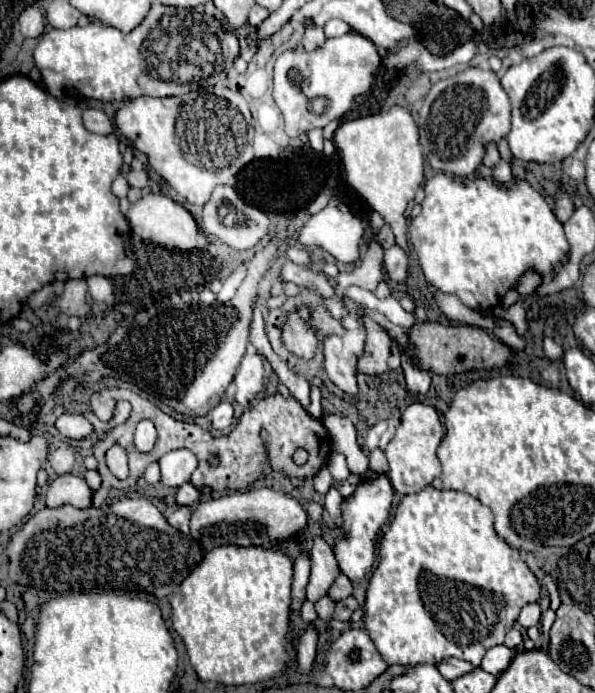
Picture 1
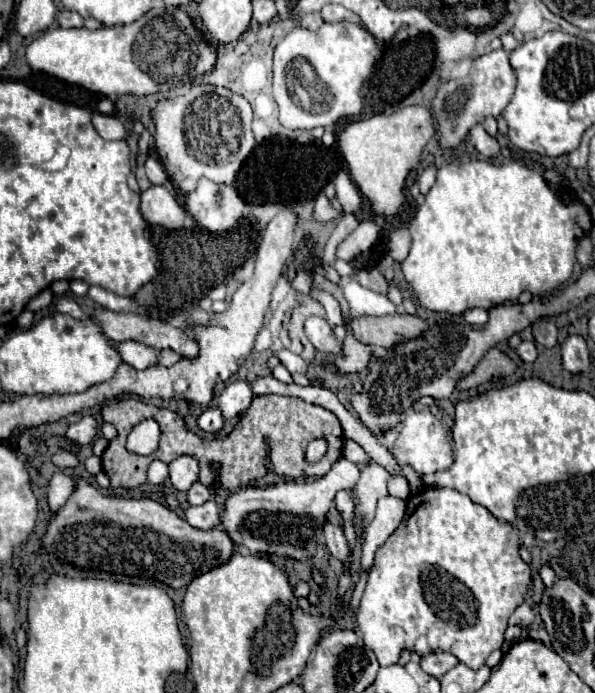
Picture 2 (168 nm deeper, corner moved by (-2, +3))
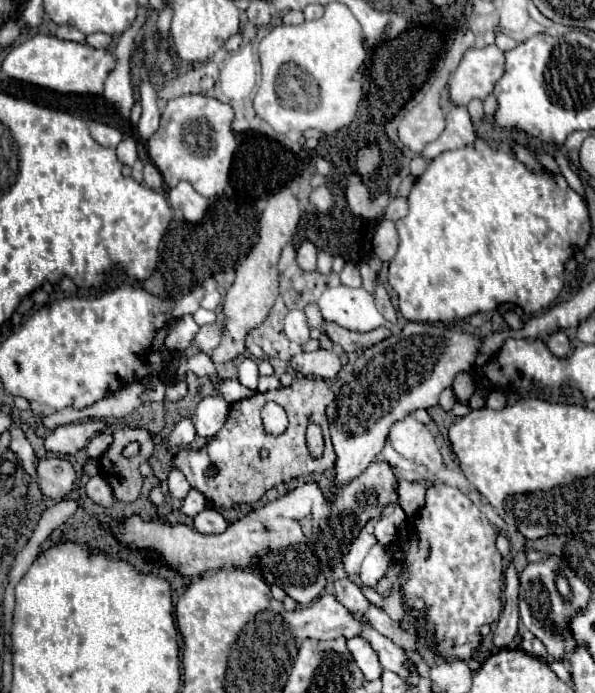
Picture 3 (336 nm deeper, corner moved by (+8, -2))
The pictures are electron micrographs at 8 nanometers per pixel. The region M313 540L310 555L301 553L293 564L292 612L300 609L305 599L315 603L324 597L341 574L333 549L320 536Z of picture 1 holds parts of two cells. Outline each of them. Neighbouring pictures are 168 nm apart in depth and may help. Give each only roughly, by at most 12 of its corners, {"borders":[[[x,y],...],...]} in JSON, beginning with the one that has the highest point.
{"borders":[[[318,536],[309,555],[306,599],[315,603],[341,574],[333,549]],[[301,553],[294,562],[292,612],[306,599],[311,574],[308,555]]]}

